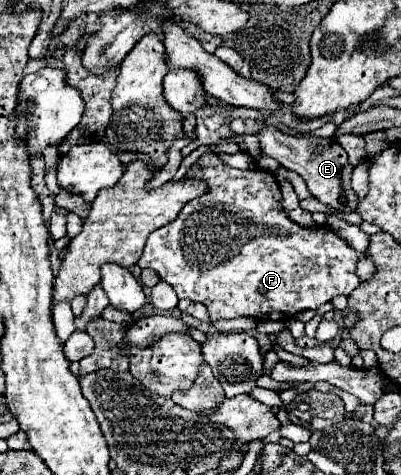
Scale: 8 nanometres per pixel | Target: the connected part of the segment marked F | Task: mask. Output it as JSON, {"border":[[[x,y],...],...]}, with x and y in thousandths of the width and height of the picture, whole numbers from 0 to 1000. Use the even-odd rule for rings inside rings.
{"border":[[[511,322],[501,326],[476,352],[471,360],[461,364],[461,377],[486,377],[486,381],[501,381],[516,389],[516,406],[461,427],[461,436],[446,444],[441,461],[387,482],[372,499],[367,499],[367,512],[362,512],[362,528],[347,545],[347,562],[362,566],[382,566],[401,592],[421,596],[441,625],[446,629],[471,629],[471,634],[496,634],[506,638],[516,651],[521,651],[521,663],[526,663],[526,676],[536,680],[541,672],[586,672],[586,667],[631,667],[631,672],[681,672],[681,676],[721,676],[731,672],[746,655],[766,655],[766,651],[791,651],[796,642],[825,634],[830,625],[840,621],[870,621],[890,600],[895,600],[895,583],[885,575],[885,562],[890,562],[890,549],[895,549],[895,533],[860,507],[840,495],[840,486],[830,486],[825,478],[815,474],[791,474],[791,478],[751,478],[741,474],[736,465],[726,465],[711,444],[701,444],[706,436],[696,432],[696,385],[686,377],[686,368],[676,360],[661,360],[661,356],[616,356],[616,360],[601,360],[601,356],[581,356],[581,352],[566,352],[556,347],[531,322]]]}

